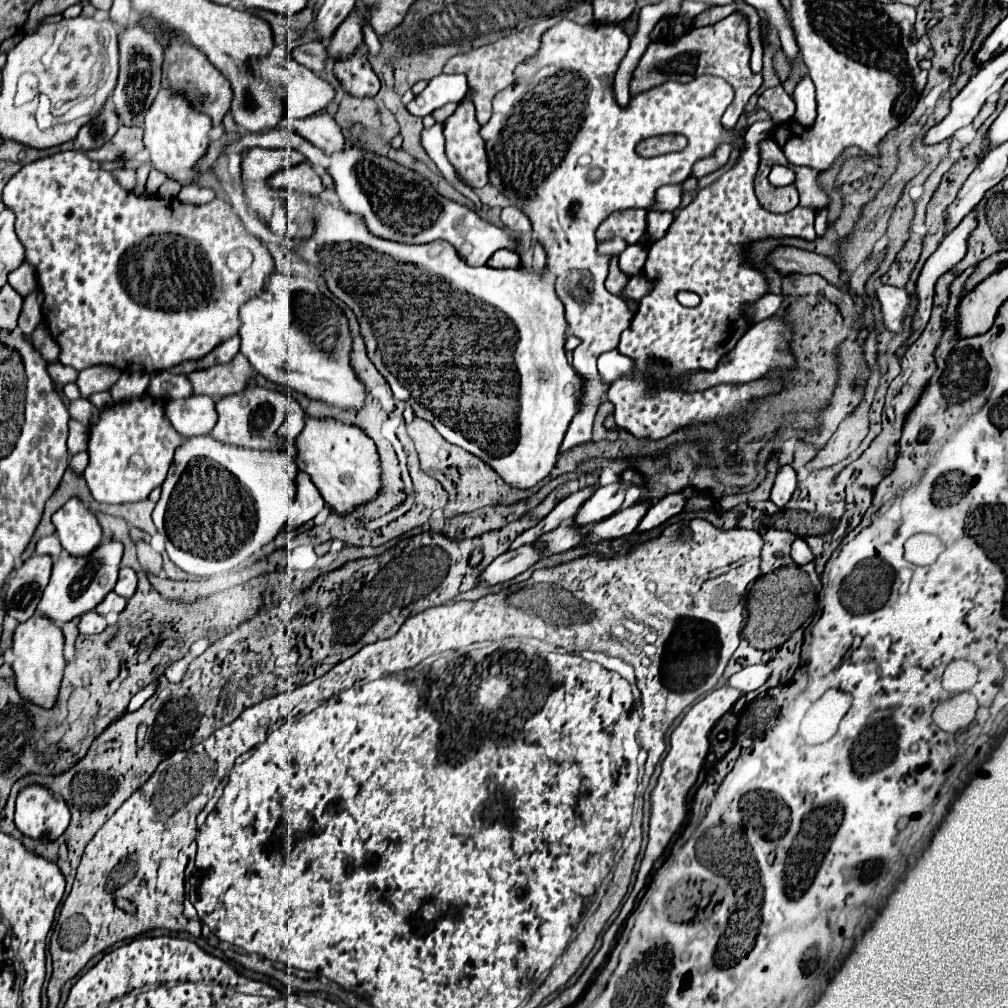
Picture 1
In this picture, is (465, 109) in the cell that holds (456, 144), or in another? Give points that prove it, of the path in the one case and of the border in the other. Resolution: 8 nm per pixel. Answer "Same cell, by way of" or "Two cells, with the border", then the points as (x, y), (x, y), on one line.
Same cell, by way of (458, 145), (458, 137)

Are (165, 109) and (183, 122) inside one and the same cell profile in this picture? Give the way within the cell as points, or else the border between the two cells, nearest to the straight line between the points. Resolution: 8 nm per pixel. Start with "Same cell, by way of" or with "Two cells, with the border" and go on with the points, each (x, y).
Same cell, by way of (172, 119)

